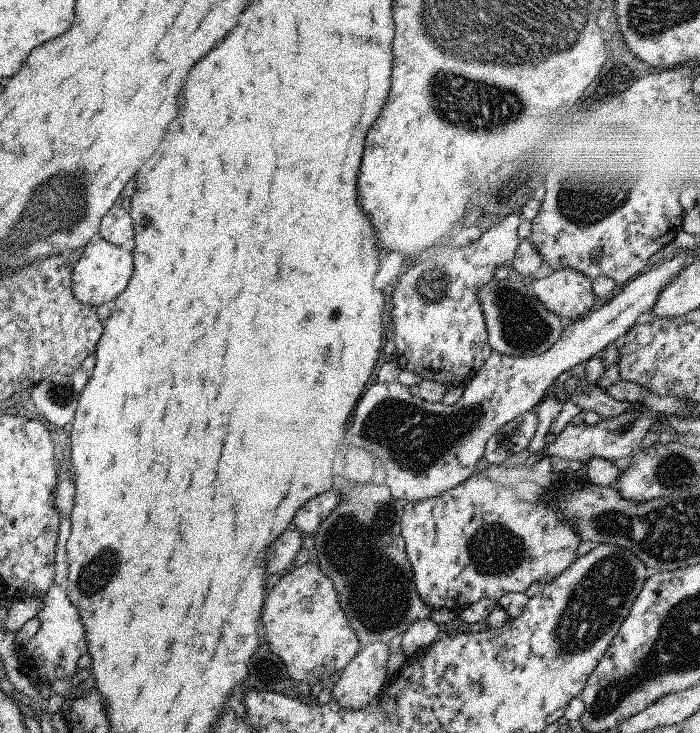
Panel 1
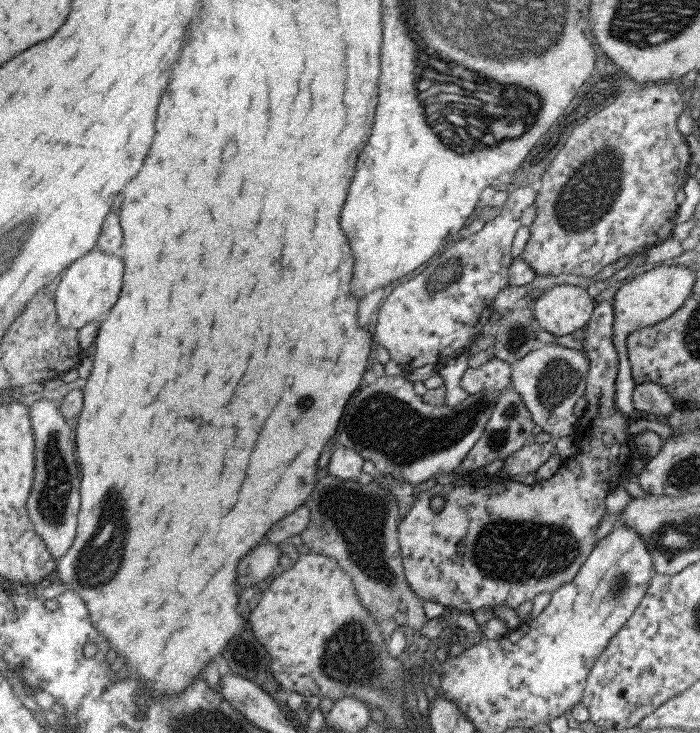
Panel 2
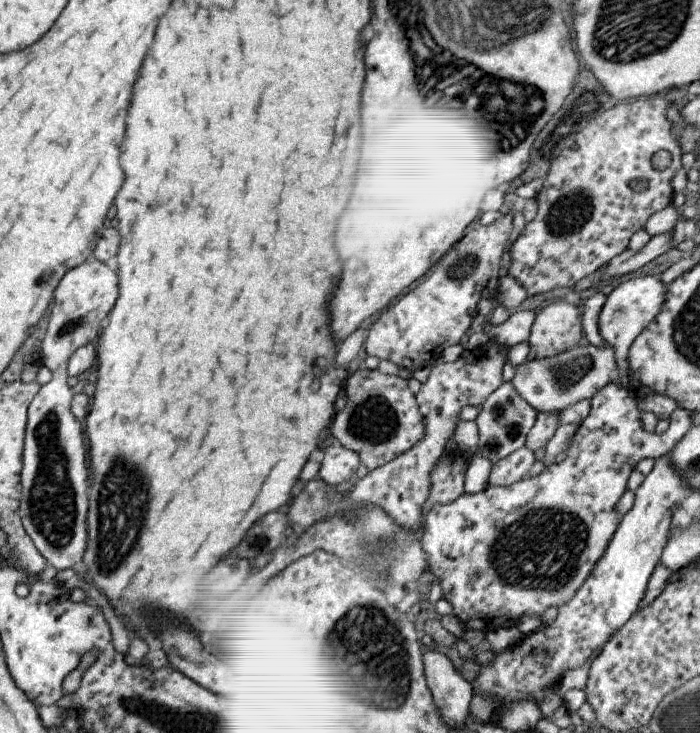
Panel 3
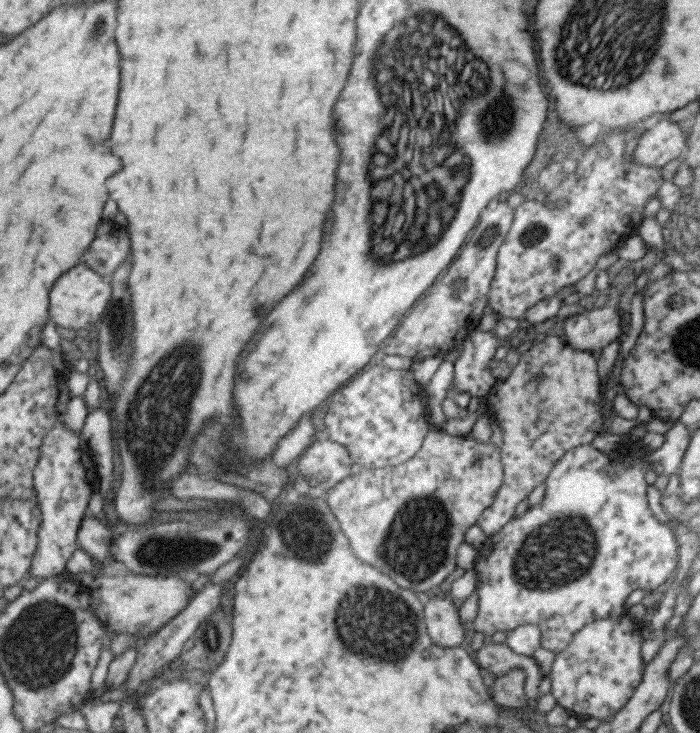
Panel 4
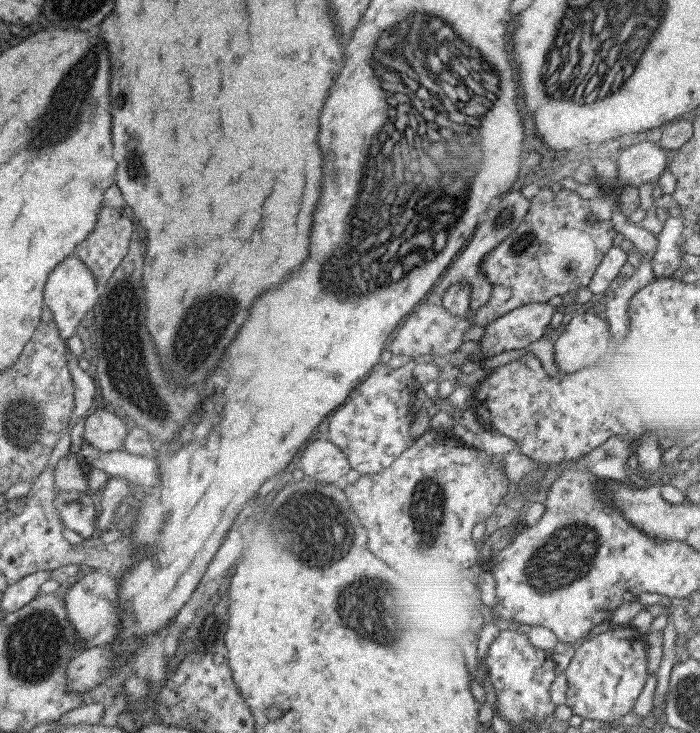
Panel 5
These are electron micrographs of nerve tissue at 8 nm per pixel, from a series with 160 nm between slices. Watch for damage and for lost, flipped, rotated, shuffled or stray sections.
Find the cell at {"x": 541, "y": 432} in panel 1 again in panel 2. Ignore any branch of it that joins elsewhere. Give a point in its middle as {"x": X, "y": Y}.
{"x": 550, "y": 379}

